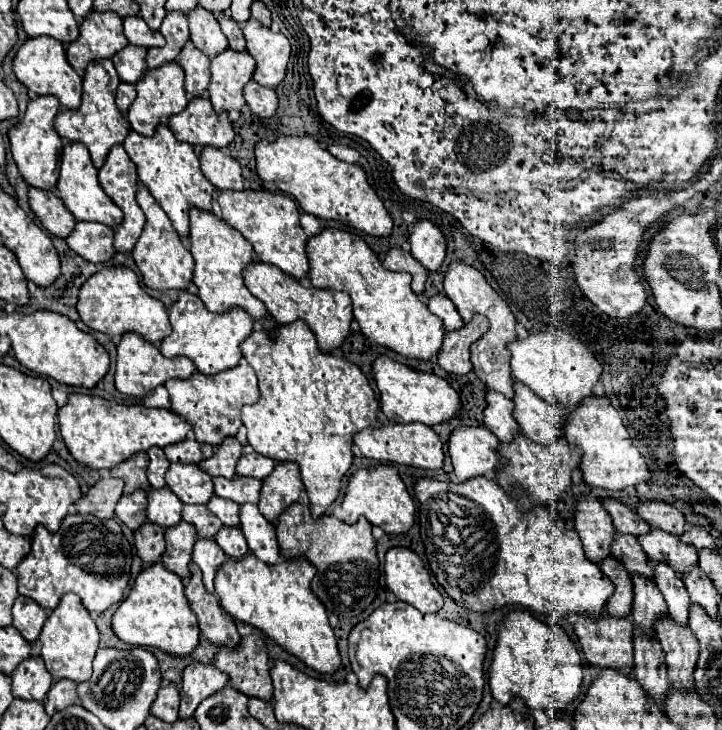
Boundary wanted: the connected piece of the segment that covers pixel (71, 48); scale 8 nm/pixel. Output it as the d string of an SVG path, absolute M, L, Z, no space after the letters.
M91 11L79 25L79 37L67 45L67 61L75 71L85 71L93 59L111 59L127 45L117 13Z

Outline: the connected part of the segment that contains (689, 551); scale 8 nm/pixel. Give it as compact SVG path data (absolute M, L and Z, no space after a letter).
M649 529L649 533L637 541L649 559L667 561L677 571L677 575L697 563L697 549L671 533L663 533L663 529Z

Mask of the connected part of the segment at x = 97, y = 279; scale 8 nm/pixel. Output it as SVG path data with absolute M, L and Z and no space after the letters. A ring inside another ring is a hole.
M105 267L93 273L79 291L77 311L81 321L95 331L107 333L109 337L119 337L127 331L135 331L151 343L159 343L171 333L169 315L165 305L151 297L139 283L139 277L129 267Z

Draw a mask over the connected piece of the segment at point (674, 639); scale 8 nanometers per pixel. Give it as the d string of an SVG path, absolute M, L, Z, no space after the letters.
M671 615L655 621L655 635L665 651L665 665L669 669L669 681L677 689L691 689L693 669L699 657L699 645L689 625L675 625Z

